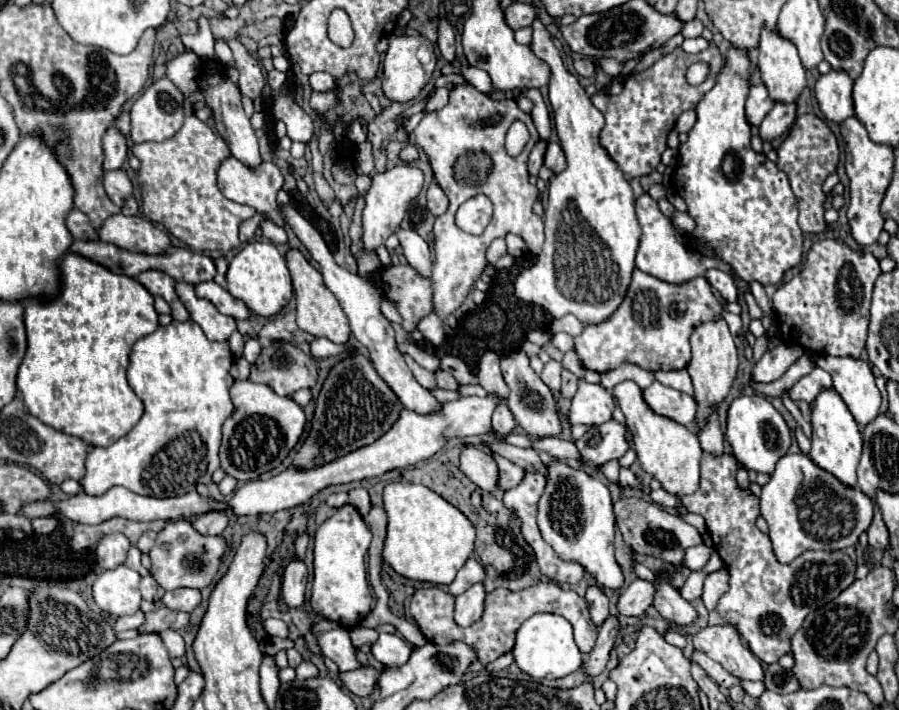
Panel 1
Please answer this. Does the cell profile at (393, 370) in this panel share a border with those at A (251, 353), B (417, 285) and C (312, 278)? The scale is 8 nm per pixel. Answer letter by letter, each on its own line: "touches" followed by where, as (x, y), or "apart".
A: apart
B: touches (378, 287)
C: touches (337, 300)

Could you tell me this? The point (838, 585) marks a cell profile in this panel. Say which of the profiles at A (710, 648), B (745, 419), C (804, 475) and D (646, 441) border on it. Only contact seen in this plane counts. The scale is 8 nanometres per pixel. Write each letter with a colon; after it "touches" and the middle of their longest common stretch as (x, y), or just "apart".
A: touches (745, 641)
B: touches (736, 458)
C: touches (801, 553)
D: touches (699, 478)

